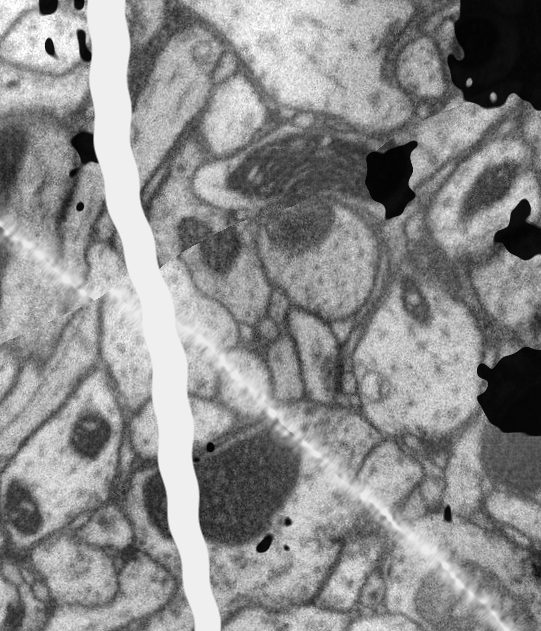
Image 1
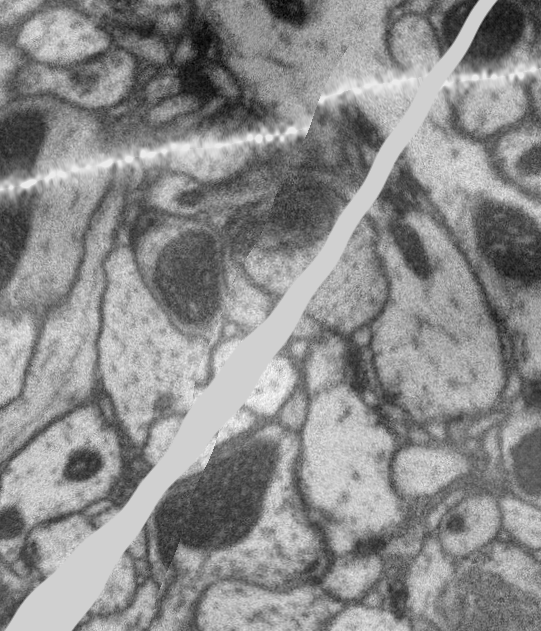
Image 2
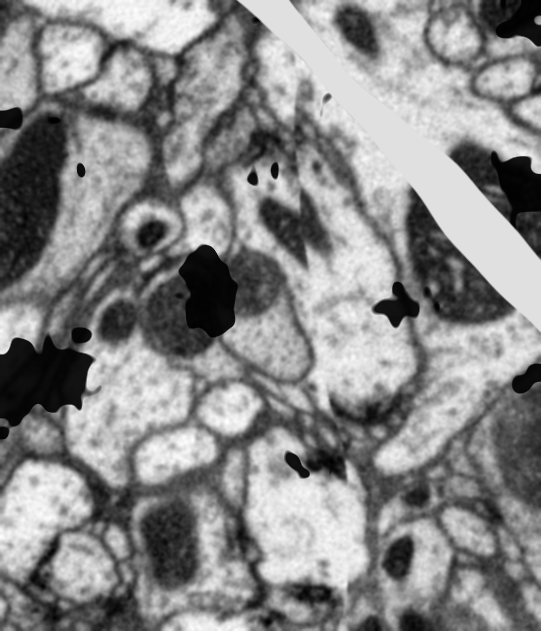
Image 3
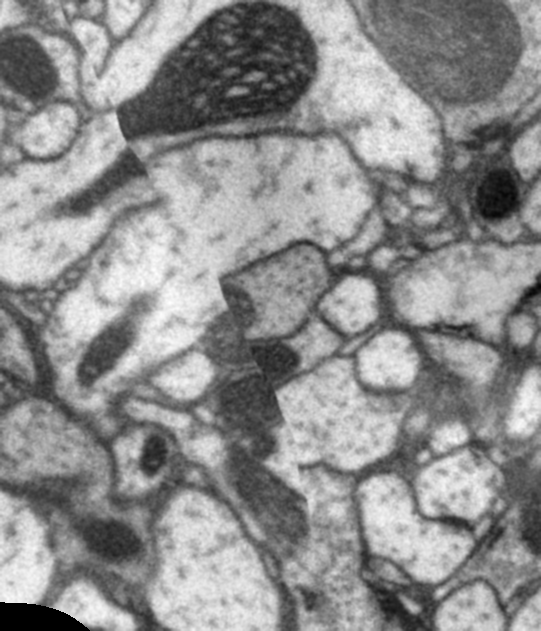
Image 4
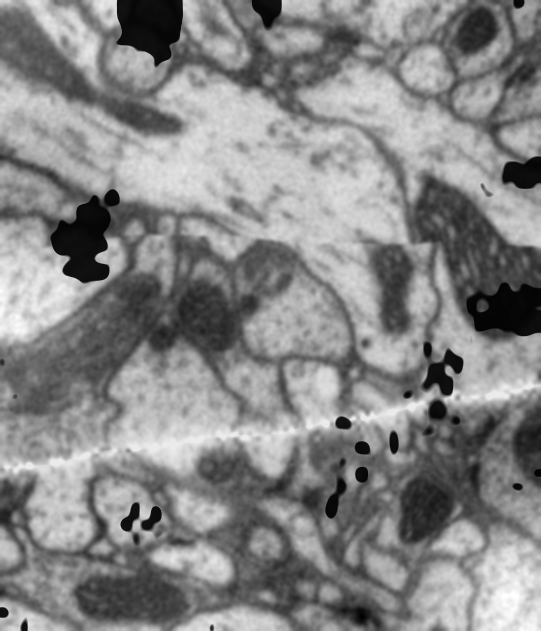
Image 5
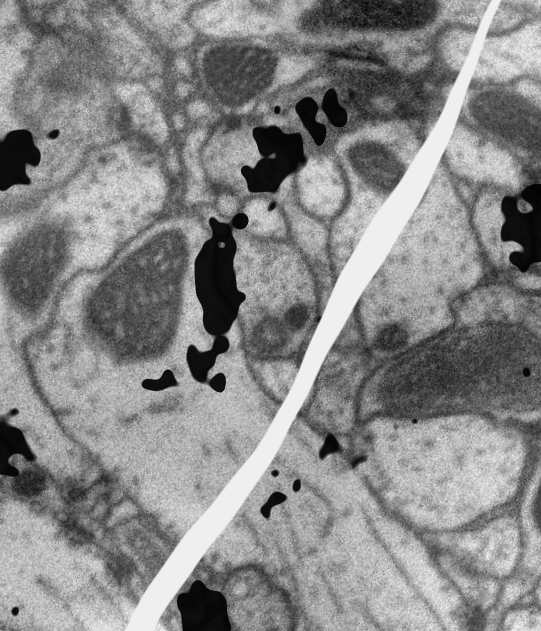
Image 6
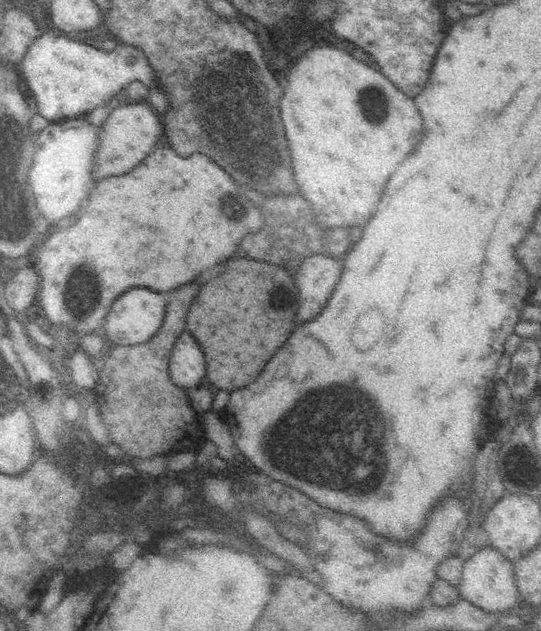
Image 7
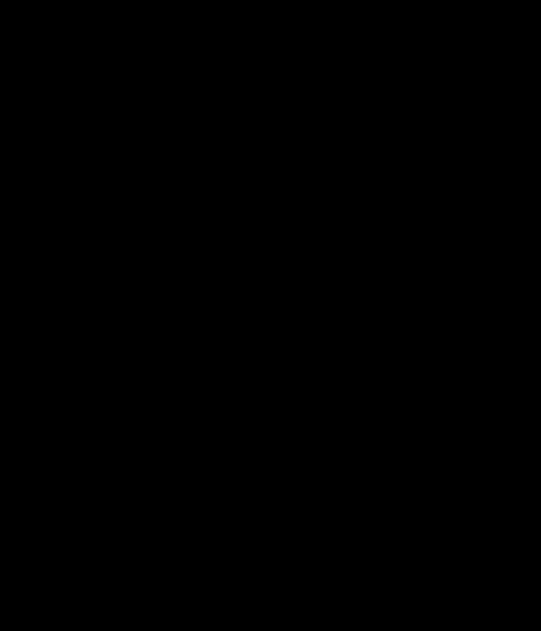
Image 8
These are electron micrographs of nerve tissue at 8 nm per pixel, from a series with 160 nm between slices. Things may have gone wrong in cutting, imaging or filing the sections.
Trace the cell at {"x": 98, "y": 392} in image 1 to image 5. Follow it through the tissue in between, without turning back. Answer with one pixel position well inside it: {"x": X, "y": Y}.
{"x": 58, "y": 516}

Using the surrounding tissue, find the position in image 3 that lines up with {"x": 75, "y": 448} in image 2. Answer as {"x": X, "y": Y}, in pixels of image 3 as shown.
{"x": 48, "y": 475}

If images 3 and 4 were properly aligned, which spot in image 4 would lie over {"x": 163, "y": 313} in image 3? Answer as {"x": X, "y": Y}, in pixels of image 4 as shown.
{"x": 244, "y": 418}

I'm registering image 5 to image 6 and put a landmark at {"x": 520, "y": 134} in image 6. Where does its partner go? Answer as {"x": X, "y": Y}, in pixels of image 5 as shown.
{"x": 146, "y": 580}

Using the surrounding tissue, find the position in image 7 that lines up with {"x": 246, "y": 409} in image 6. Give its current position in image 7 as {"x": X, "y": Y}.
{"x": 367, "y": 293}

